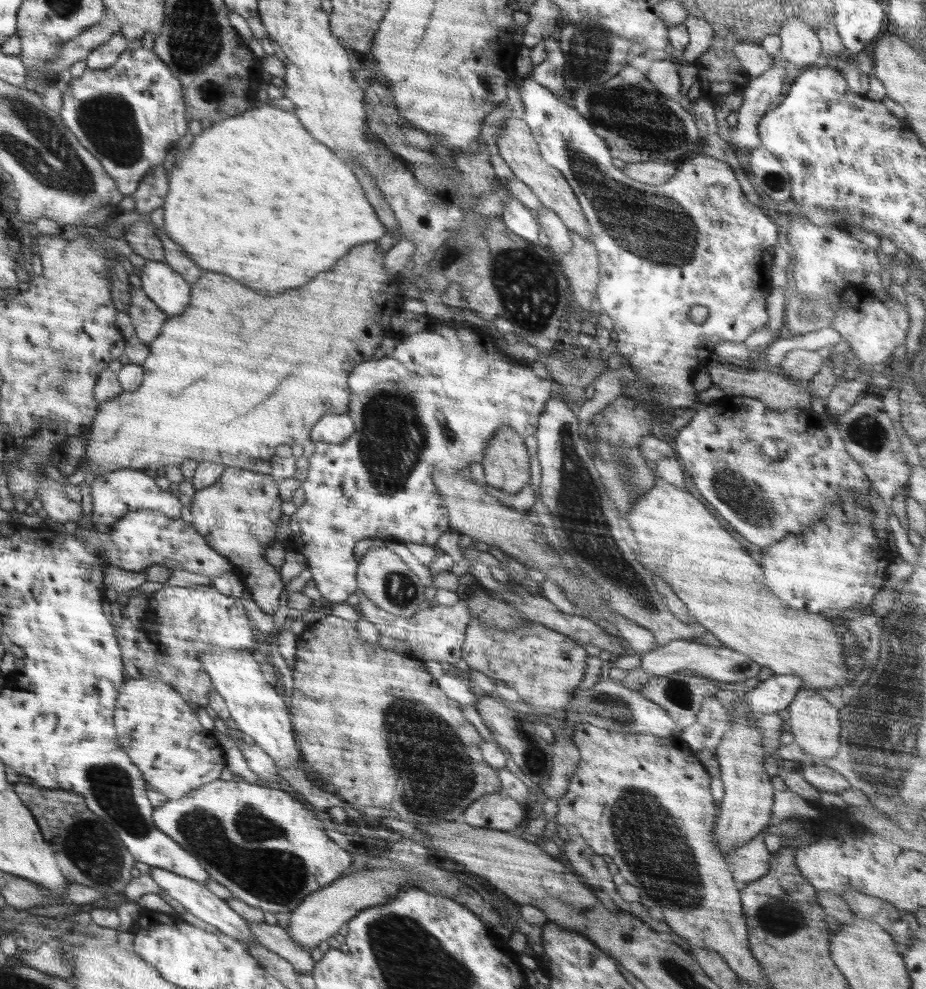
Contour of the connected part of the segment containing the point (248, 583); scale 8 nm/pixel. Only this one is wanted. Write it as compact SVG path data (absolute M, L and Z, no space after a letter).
M226 466L216 482L195 489L189 508L194 517L193 528L209 548L233 565L233 572L242 578L243 585L253 595L254 603L272 616L280 605L284 583L279 570L264 560L264 551L277 542L276 529L283 515L278 485L279 482L270 474Z

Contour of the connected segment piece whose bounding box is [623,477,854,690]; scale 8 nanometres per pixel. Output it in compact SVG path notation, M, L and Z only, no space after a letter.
M658 477L651 489L648 489L638 500L635 500L631 504L632 508L629 508L628 516L626 516L623 525L630 524L632 526L632 536L636 540L636 560L640 562L646 570L651 574L660 576L668 586L672 586L674 594L688 606L690 614L696 618L696 622L701 624L710 634L714 634L716 638L725 647L731 648L736 652L740 652L752 659L752 661L760 664L760 666L771 668L776 674L791 674L792 676L800 677L804 682L804 687L818 690L820 688L834 688L837 686L846 686L850 684L850 681L854 676L846 670L844 662L842 662L842 640L838 638L838 634L834 632L834 626L830 624L830 620L826 620L824 616L816 616L816 614L808 614L808 612L802 612L802 610L792 610L788 608L780 598L776 598L766 586L764 586L764 578L762 578L762 570L760 570L760 564L756 560L750 558L750 554L720 526L719 522L716 522L716 518L706 509L706 506L698 501L693 495L691 495L686 489L681 489L672 486L669 482L666 482L661 477Z

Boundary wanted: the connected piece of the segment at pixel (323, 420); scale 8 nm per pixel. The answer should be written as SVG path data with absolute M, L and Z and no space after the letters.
M347 413L325 414L312 427L310 441L324 441L338 444L344 442L354 432L354 423Z

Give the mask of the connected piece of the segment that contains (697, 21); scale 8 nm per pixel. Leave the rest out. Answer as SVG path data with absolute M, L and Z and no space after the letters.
M688 15L683 24L689 32L690 44L688 44L688 48L684 48L684 52L677 53L676 57L681 63L692 64L712 46L715 34L712 25L703 18Z

